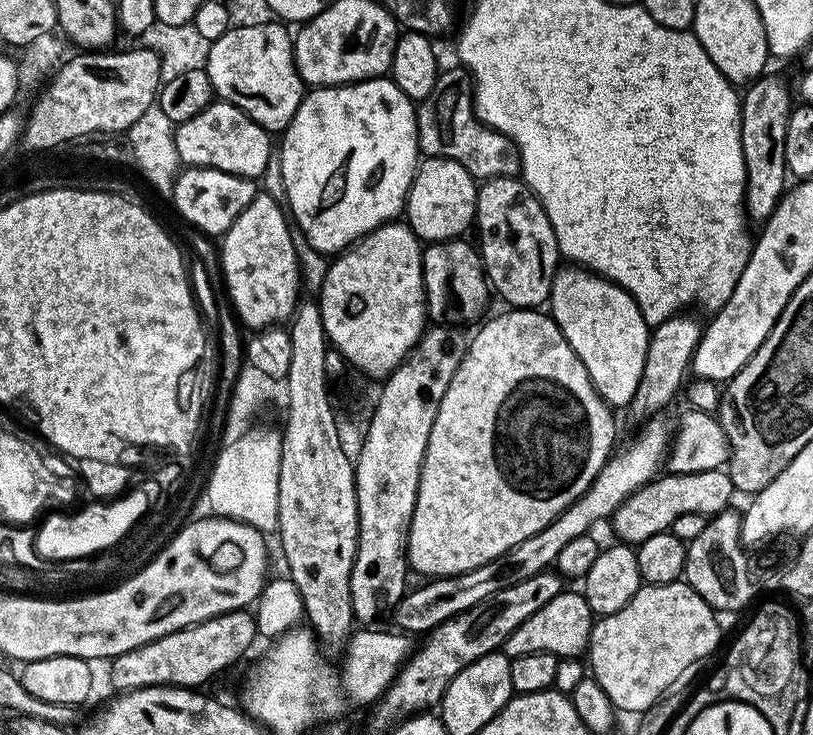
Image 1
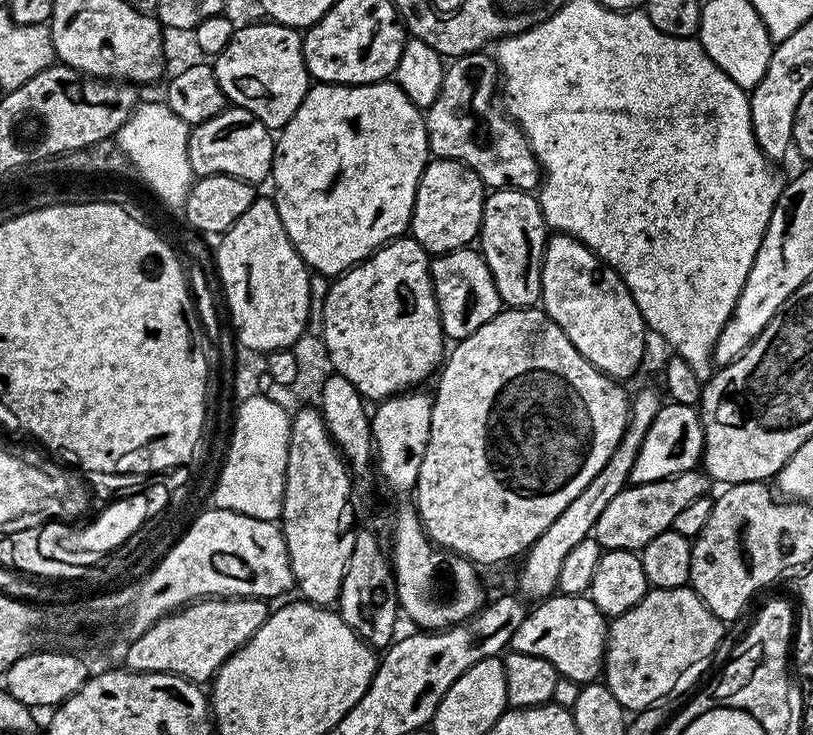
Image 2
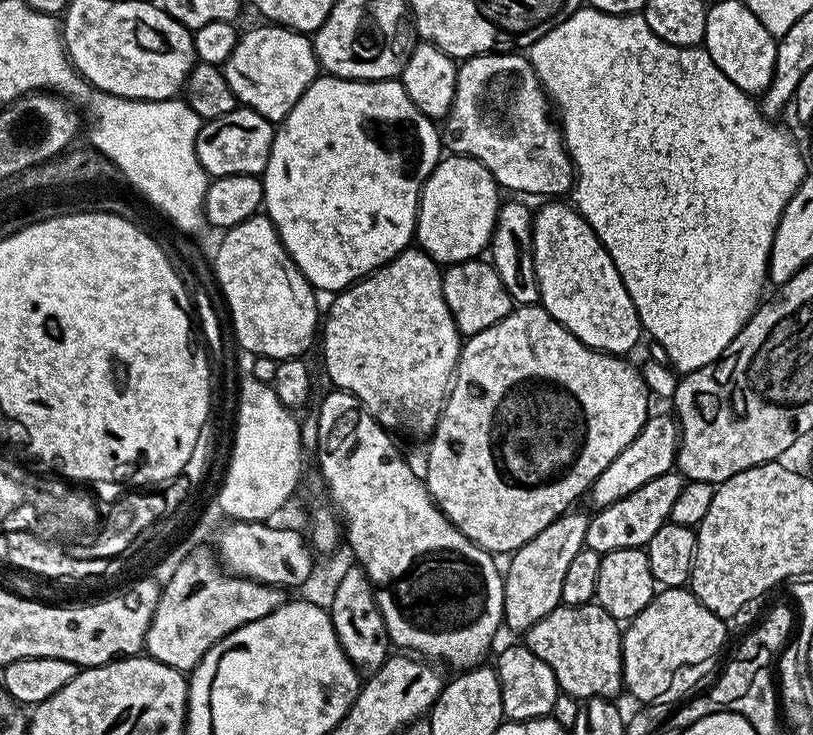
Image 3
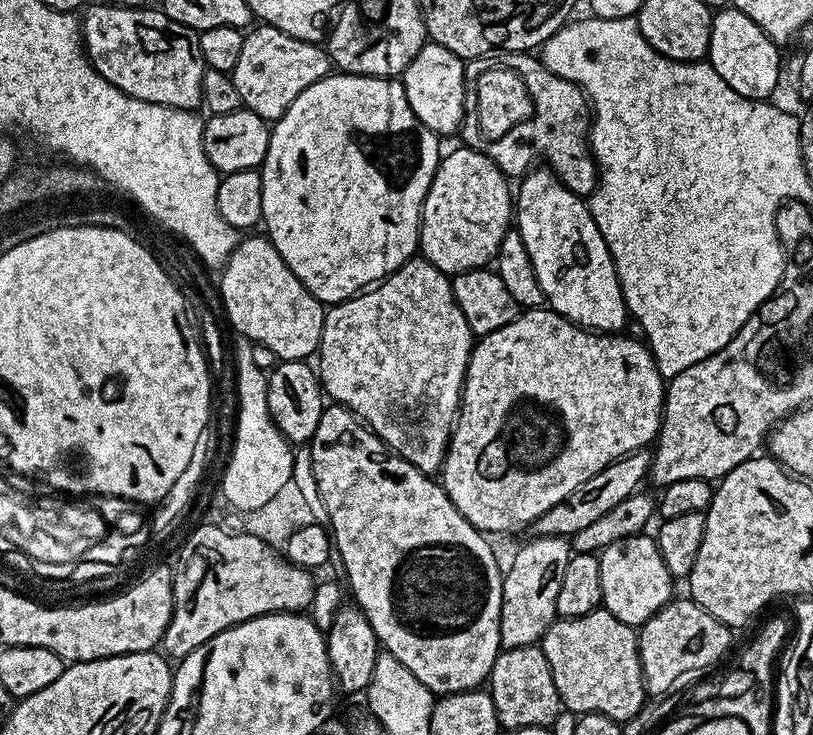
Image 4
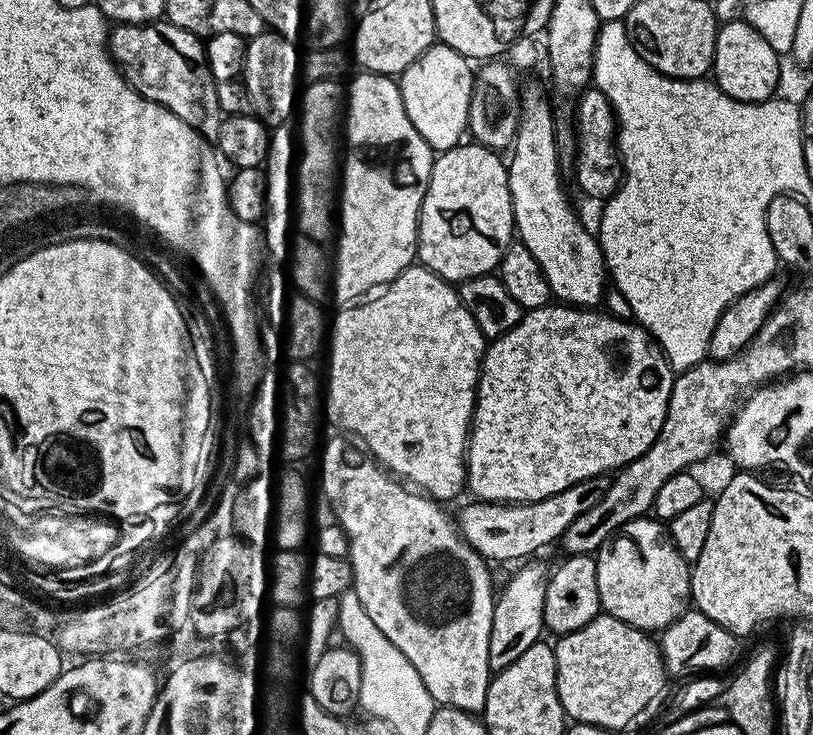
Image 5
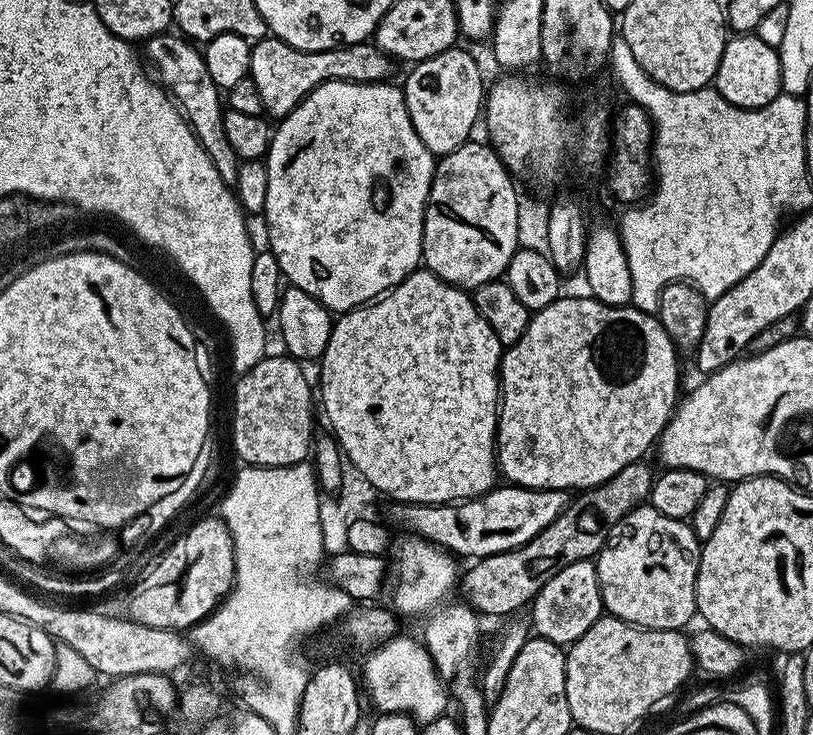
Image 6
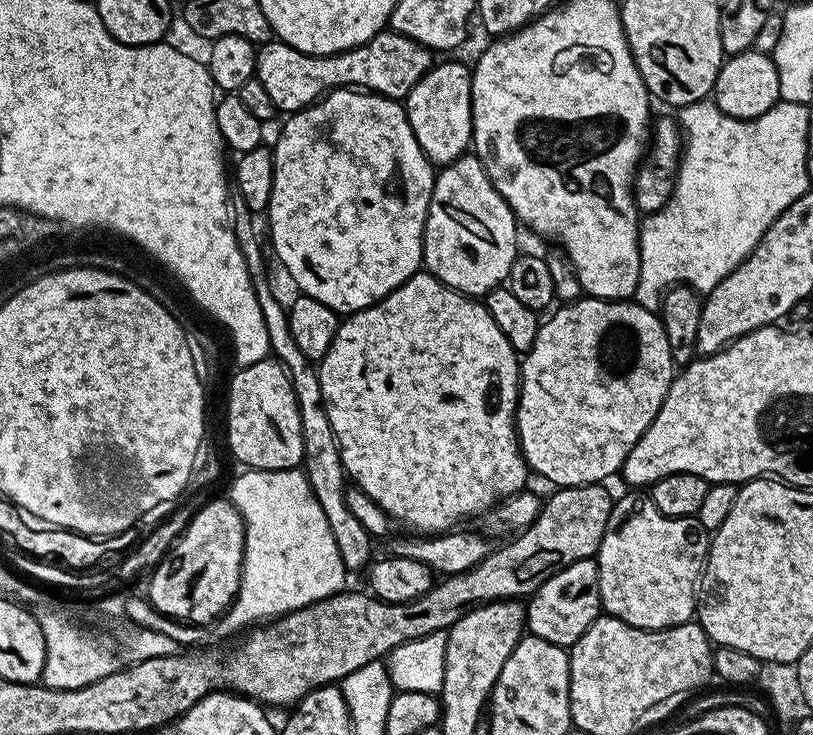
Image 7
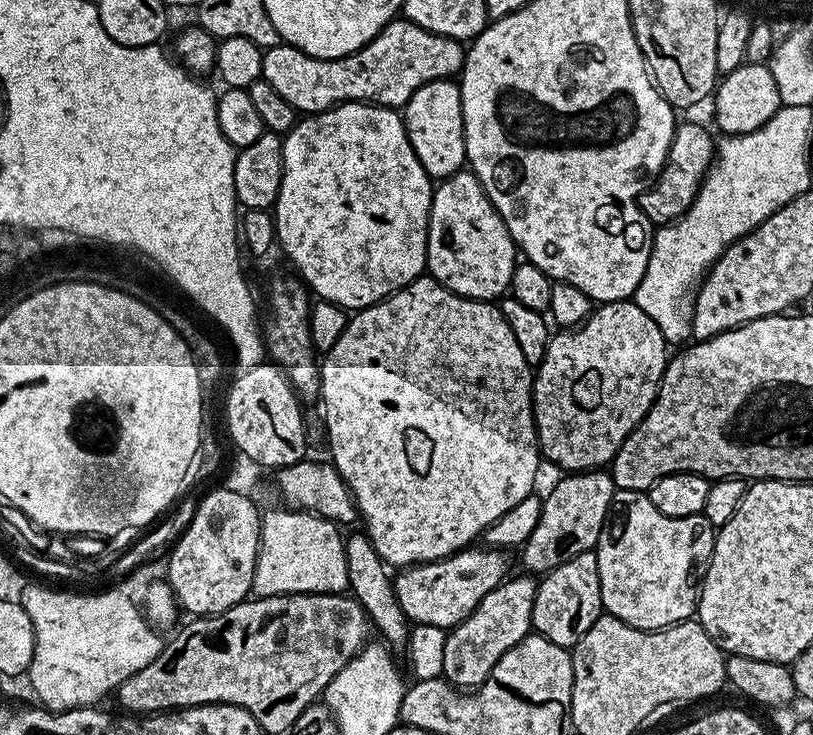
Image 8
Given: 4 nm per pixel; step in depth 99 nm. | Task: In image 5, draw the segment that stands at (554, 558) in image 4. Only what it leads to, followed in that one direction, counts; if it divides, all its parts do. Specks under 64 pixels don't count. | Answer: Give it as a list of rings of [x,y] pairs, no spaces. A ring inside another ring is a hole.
[[[526,562],[520,570],[520,580],[518,578],[512,580],[512,588],[507,591],[506,598],[500,598],[494,602],[492,609],[492,620],[491,620],[491,634],[490,634],[490,654],[487,656],[488,668],[491,673],[500,674],[507,671],[510,665],[518,660],[526,652],[527,647],[532,646],[534,642],[541,639],[544,634],[544,627],[542,626],[542,611],[543,611],[543,601],[546,595],[546,586],[548,585],[548,577],[550,575],[549,568],[547,569],[545,564],[540,562],[538,564],[528,564],[532,562]]]

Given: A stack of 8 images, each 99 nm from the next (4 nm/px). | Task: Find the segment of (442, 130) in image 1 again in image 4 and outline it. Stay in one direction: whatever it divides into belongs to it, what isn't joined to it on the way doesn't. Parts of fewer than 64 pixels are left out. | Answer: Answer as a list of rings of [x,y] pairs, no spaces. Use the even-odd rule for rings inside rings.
[[[506,52],[467,61],[464,122],[459,135],[464,136],[467,147],[486,154],[509,178],[523,177],[541,156],[545,160],[541,161],[571,192],[591,197],[598,183],[598,169],[590,143],[590,101],[579,84],[555,76],[532,56],[528,52]],[[512,100],[528,105],[508,128]]]

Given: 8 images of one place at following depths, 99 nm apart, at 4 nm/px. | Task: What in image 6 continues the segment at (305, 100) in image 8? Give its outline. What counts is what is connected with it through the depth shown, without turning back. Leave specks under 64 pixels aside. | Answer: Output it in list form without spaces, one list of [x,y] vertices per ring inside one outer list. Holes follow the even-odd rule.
[[[265,38],[262,40],[255,41],[252,44],[252,57],[250,58],[250,75],[254,86],[258,86],[258,94],[262,98],[262,106],[264,107],[265,113],[269,117],[276,116],[275,118],[283,118],[291,114],[304,99],[317,88],[319,84],[325,84],[331,80],[353,80],[356,84],[375,84],[377,82],[384,82],[389,79],[388,76],[392,72],[392,64],[394,65],[393,57],[386,55],[384,51],[376,47],[375,43],[365,42],[362,44],[345,44],[342,48],[331,48],[330,50],[322,50],[321,52],[307,52],[306,50],[298,50],[294,46],[290,46],[284,40],[278,40],[275,38]]]

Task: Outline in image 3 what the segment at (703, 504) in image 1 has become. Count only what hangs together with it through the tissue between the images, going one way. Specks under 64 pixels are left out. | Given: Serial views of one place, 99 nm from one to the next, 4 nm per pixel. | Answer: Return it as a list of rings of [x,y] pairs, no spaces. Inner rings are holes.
[[[673,470],[666,474],[658,474],[658,478],[650,478],[646,486],[638,486],[634,494],[626,494],[618,502],[593,511],[589,515],[589,526],[586,528],[585,545],[601,554],[614,550],[630,550],[644,548],[662,530],[664,524],[670,521],[670,509],[682,494],[686,481],[679,472]]]

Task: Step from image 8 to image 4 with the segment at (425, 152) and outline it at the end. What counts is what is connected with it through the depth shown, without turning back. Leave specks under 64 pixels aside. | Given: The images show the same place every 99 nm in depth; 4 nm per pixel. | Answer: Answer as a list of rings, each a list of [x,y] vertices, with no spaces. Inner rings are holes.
[[[425,43],[422,50],[410,62],[410,66],[402,73],[402,83],[406,90],[406,98],[410,102],[410,110],[425,126],[435,132],[437,137],[445,138],[453,132],[459,133],[464,122],[464,70],[466,64],[454,55],[446,46]]]

